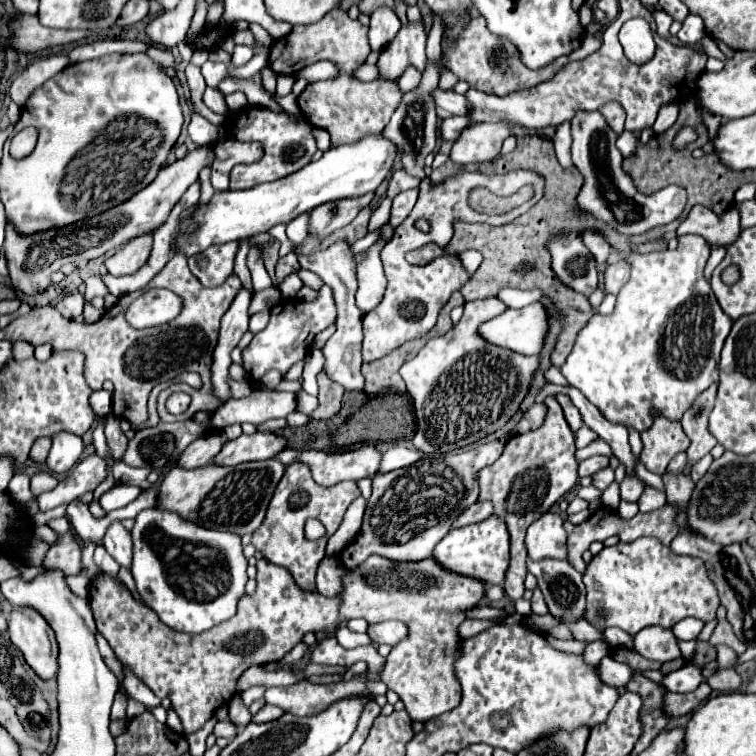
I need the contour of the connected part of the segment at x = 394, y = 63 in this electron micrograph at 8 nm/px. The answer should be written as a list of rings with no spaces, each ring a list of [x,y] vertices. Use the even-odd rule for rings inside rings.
[[[409,23],[401,27],[389,49],[385,49],[379,55],[377,61],[379,77],[397,81],[409,65],[415,67],[417,71],[425,71],[425,63],[427,63],[425,39],[427,33],[421,23]]]

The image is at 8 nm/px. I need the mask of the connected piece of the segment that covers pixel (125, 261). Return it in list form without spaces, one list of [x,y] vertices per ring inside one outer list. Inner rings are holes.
[[[145,235],[145,237],[137,237],[133,239],[127,247],[123,247],[121,251],[117,251],[115,255],[111,255],[105,261],[105,267],[111,275],[121,277],[121,275],[131,275],[135,273],[149,257],[153,245],[153,237]]]

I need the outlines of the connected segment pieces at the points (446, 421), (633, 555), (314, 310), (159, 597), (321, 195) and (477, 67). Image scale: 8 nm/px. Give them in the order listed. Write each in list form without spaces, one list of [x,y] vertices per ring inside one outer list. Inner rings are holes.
[[[497,297],[467,301],[461,321],[449,333],[429,339],[419,355],[401,367],[399,373],[407,385],[417,421],[413,445],[421,453],[449,453],[467,447],[501,429],[519,411],[539,357],[499,349],[481,339],[477,327],[499,311],[505,311],[505,305]]]
[[[653,537],[603,547],[587,565],[583,583],[587,587],[585,621],[599,631],[619,627],[629,635],[637,635],[651,625],[671,629],[685,617],[711,621],[719,607],[719,595],[705,571],[705,563],[697,557],[677,555]]]
[[[321,287],[319,297],[315,301],[307,303],[299,299],[285,299],[279,305],[275,305],[271,309],[269,325],[263,331],[259,331],[249,343],[249,347],[245,347],[241,353],[243,369],[247,371],[249,379],[257,383],[271,369],[277,369],[281,371],[281,375],[285,375],[293,363],[297,363],[299,359],[307,355],[307,349],[311,347],[315,335],[323,331],[327,325],[335,323],[335,317],[337,313],[335,313],[335,303],[333,303],[333,293],[329,291],[329,287]]]
[[[159,509],[141,511],[135,517],[131,535],[131,575],[137,591],[167,627],[201,633],[235,615],[247,583],[247,559],[239,535],[203,529],[171,511]]]
[[[383,135],[377,137],[365,137],[351,145],[339,145],[331,147],[323,153],[321,159],[309,163],[301,171],[287,175],[273,183],[261,183],[251,189],[243,191],[219,191],[211,197],[209,203],[197,205],[191,219],[195,221],[197,229],[193,233],[183,235],[177,231],[171,251],[183,253],[185,257],[191,257],[199,251],[205,251],[207,247],[249,239],[259,233],[267,233],[277,223],[291,223],[297,215],[305,211],[313,211],[313,207],[319,207],[321,203],[333,203],[337,199],[347,197],[361,197],[365,193],[375,191],[381,181],[389,175],[393,159],[395,159],[397,147],[385,139]]]
[[[475,17],[467,23],[465,31],[461,31],[461,35],[451,41],[447,37],[447,33],[443,35],[441,47],[443,47],[443,55],[445,55],[445,65],[463,81],[467,81],[471,87],[483,91],[483,93],[493,93],[493,95],[509,95],[513,91],[523,91],[529,87],[535,87],[539,83],[545,83],[549,79],[553,79],[553,75],[557,73],[557,67],[569,63],[573,60],[583,60],[585,57],[593,54],[601,46],[601,41],[596,36],[586,36],[583,39],[581,47],[571,55],[565,55],[561,59],[555,59],[553,63],[549,63],[547,67],[541,67],[537,71],[529,71],[529,67],[523,67],[521,57],[517,55],[517,47],[513,47],[513,43],[507,43],[505,39],[493,35],[483,17]]]

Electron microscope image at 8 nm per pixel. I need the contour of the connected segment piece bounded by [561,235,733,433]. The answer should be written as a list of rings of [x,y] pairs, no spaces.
[[[683,235],[683,237],[679,237],[677,249],[667,249],[667,251],[663,251],[663,253],[661,253],[661,259],[655,259],[655,253],[647,253],[647,255],[641,255],[641,253],[617,253],[615,249],[611,249],[607,263],[617,263],[617,261],[629,263],[629,267],[631,267],[629,281],[623,285],[623,289],[621,289],[619,295],[617,295],[617,305],[615,305],[613,315],[607,315],[607,317],[603,317],[603,315],[593,315],[591,321],[581,329],[581,333],[579,333],[579,337],[577,337],[577,341],[575,341],[575,347],[573,347],[573,351],[571,351],[569,357],[567,357],[567,363],[561,367],[561,373],[565,375],[567,383],[573,385],[573,387],[577,387],[593,405],[597,405],[599,411],[601,411],[609,421],[621,423],[621,425],[625,425],[625,427],[635,427],[635,429],[641,433],[641,431],[649,429],[651,423],[653,423],[653,415],[651,415],[651,409],[653,409],[653,407],[659,411],[659,415],[665,415],[665,417],[669,417],[669,419],[681,419],[681,415],[689,409],[689,405],[693,403],[693,399],[695,399],[701,391],[705,391],[711,383],[717,381],[717,377],[719,377],[719,353],[721,353],[723,343],[725,343],[725,339],[727,339],[727,335],[729,335],[729,331],[731,331],[733,321],[731,321],[731,319],[723,313],[723,309],[719,307],[719,303],[717,303],[717,299],[715,299],[715,295],[713,295],[713,291],[711,291],[711,287],[709,287],[709,281],[707,281],[705,275],[703,275],[703,267],[705,267],[707,259],[709,259],[709,253],[711,253],[711,245],[709,245],[701,235]]]

